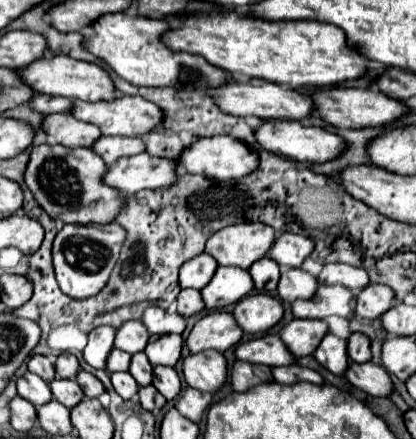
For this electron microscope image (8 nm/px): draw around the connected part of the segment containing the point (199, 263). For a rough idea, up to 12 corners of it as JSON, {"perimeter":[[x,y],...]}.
{"perimeter":[[209,253],[185,261],[179,285],[203,289],[217,269]]}

